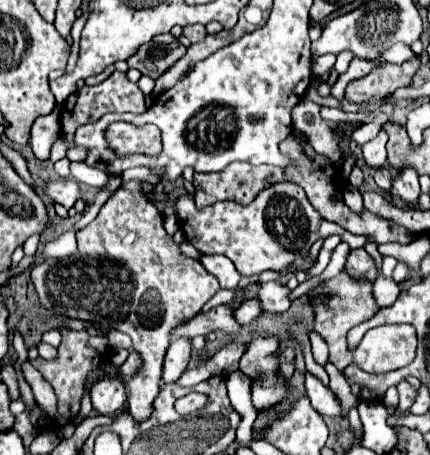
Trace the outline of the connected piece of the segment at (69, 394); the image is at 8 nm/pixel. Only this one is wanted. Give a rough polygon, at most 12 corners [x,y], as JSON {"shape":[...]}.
{"shape":[[62,332],[54,360],[34,368],[58,396],[58,410],[72,420],[80,410],[84,380],[104,356],[88,334]]}

